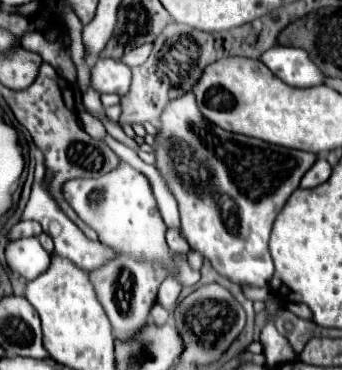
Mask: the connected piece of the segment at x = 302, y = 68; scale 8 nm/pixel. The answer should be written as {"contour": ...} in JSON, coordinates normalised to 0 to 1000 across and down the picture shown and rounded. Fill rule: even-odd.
{"contour":[[[810,119],[804,130],[787,130],[781,141],[769,141],[757,162],[845,232],[904,238],[904,232],[944,227],[950,216],[950,205],[909,168],[898,141],[874,130],[839,130]]]}

